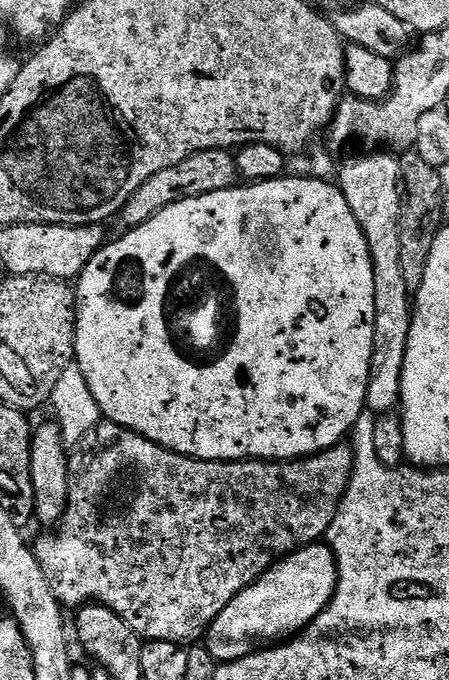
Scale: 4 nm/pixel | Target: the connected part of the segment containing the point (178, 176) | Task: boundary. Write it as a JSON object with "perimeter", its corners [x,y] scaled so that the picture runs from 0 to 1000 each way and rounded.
{"perimeter":[[[510,219],[450,221],[441,226],[423,226],[423,232],[405,232],[396,244],[370,244],[370,250],[352,250],[343,262],[325,262],[325,268],[316,268],[307,279],[298,279],[298,285],[267,310],[263,324],[265,328],[276,328],[278,337],[303,335],[310,329],[327,326],[343,315],[370,309],[370,303],[388,297],[450,291],[450,285],[477,285],[486,279],[523,276],[528,271],[526,231]]]}

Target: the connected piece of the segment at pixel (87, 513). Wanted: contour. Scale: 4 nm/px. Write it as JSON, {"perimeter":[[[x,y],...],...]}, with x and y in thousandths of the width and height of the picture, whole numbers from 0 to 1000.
{"perimeter":[[[247,632],[198,640],[192,647],[196,660],[178,672],[163,675],[151,696],[151,737],[143,746],[143,757],[129,766],[118,788],[98,788],[76,800],[80,825],[94,832],[94,844],[102,844],[102,856],[136,890],[160,897],[176,896],[207,885],[254,897],[323,943],[367,941],[412,950],[457,934],[463,922],[503,897],[503,891],[543,865],[555,865],[586,841],[608,829],[630,825],[648,812],[695,800],[702,794],[719,796],[731,787],[731,776],[744,768],[744,756],[753,756],[753,744],[766,728],[784,696],[786,660],[759,650],[742,659],[726,660],[675,676],[437,676],[430,671],[408,671],[394,665],[370,662],[343,650],[334,650],[305,635],[283,632]]]}

